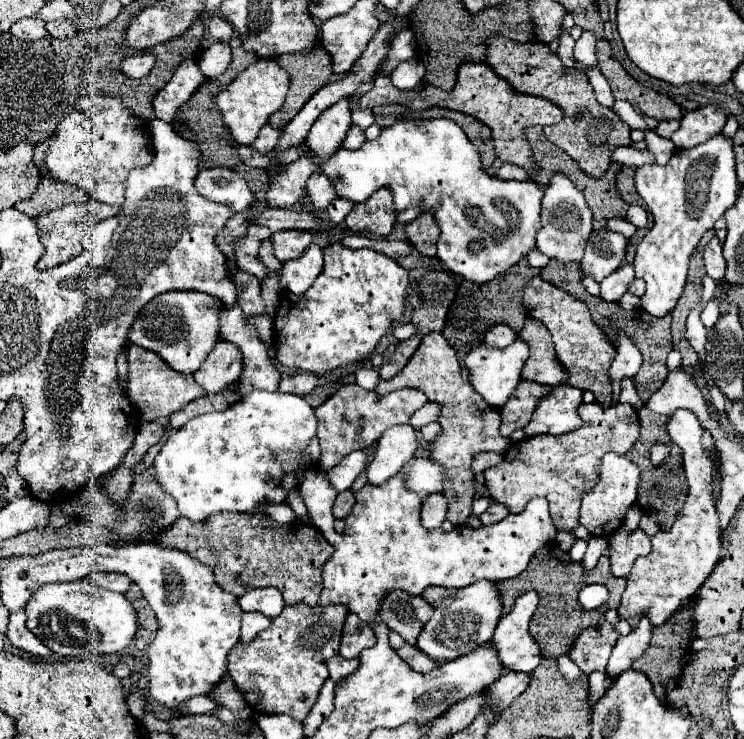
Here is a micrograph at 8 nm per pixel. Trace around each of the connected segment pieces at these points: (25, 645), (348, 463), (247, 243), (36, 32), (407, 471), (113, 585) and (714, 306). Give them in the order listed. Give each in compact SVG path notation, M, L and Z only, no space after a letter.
M24 609L10 613L10 623L8 623L8 631L6 637L10 639L10 643L30 655L36 657L48 657L52 651L48 647L44 647L44 643L40 643L40 639L36 639L28 629L26 629L26 615Z
M354 451L348 457L344 457L334 469L328 469L326 475L338 491L346 491L352 487L354 479L360 475L362 469L364 469L364 453Z
M252 223L252 225L248 225L248 233L234 243L234 253L236 253L238 267L246 273L252 273L260 281L260 285L264 283L264 279L268 275L268 269L258 259L258 249L260 249L260 243L264 239L268 239L270 235L272 235L270 229Z
M36 17L20 19L10 31L12 31L18 39L24 39L24 41L38 41L38 39L48 37L48 31L46 31L44 21L36 19Z
M412 457L400 471L408 483L408 489L414 491L420 499L442 491L444 469L438 463L432 463L428 457Z
M92 573L88 575L88 579L114 593L126 593L132 583L132 579L124 573Z
M712 299L712 301L704 307L704 311L702 311L700 319L702 319L704 327L706 327L706 329L710 329L710 327L718 321L718 317L720 317L720 301L718 301L718 299Z

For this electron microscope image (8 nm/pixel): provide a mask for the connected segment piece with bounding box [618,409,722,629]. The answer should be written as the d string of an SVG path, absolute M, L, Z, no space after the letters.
M678 409L676 415L670 415L666 425L672 441L682 449L684 455L684 473L690 485L688 499L680 509L670 531L658 531L652 541L652 551L648 557L638 559L626 577L626 591L622 593L618 615L629 622L632 629L638 626L642 613L648 613L652 625L662 625L668 617L694 593L712 573L714 565L720 559L720 527L714 501L714 473L716 457L702 445L702 427L698 419L684 409Z

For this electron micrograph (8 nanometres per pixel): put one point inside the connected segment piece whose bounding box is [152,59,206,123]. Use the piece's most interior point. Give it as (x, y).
(187, 77)

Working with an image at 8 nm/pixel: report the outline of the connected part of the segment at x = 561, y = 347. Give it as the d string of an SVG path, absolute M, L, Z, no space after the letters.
M534 277L524 287L524 307L528 311L528 317L538 319L550 331L552 343L556 349L556 359L568 371L566 385L578 387L582 391L592 391L596 397L596 403L600 403L604 409L608 409L608 403L612 399L608 369L616 355L616 349L604 337L604 333L598 329L598 325L592 321L586 303L574 299L570 293L554 287L552 283L548 283L540 277Z

